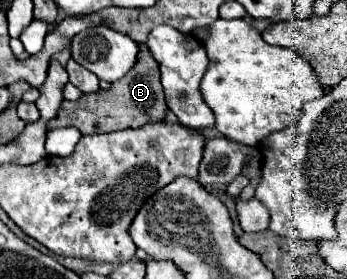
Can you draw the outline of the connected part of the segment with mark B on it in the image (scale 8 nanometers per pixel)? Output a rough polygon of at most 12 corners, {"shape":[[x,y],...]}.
{"shape":[[157,62],[137,66],[97,94],[63,100],[47,130],[83,136],[161,122]]}

